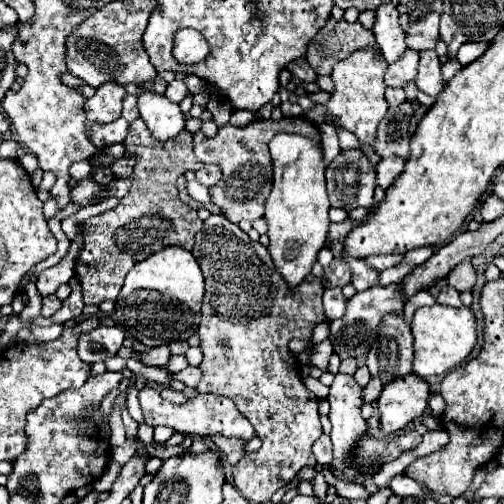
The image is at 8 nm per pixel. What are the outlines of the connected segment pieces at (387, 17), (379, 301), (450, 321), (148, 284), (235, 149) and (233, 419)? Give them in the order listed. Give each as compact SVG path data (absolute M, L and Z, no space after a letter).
M382 4L382 8L376 10L376 24L372 32L388 64L394 64L394 60L402 58L402 52L406 52L406 44L404 32L398 24L398 10L394 4Z
M392 284L392 286L374 286L368 288L364 292L356 292L350 300L348 300L348 308L346 314L338 320L330 322L330 338L334 344L334 352L340 354L340 358L350 358L350 356L364 356L370 350L370 344L374 342L374 338L378 336L378 328L382 324L382 318L386 314L400 314L404 308L404 288L402 284Z
M424 306L414 314L410 328L414 334L414 374L422 378L454 370L476 346L476 316L466 306Z
M168 246L132 266L118 294L114 320L148 348L188 340L200 324L202 296L204 276L192 252L180 246Z
M282 118L278 122L274 120L254 120L248 126L236 128L236 126L224 126L218 130L214 138L202 136L198 132L194 136L194 154L204 164L218 164L224 172L224 184L216 184L210 194L212 202L224 208L226 218L232 222L242 220L258 220L264 218L264 200L270 194L272 184L272 160L268 152L268 140L280 132L294 132L302 134L306 138L312 138L314 142L322 144L322 136L316 128L316 124L304 120L304 118Z
M144 386L138 392L138 400L142 406L144 422L152 428L156 426L170 426L176 432L192 438L208 438L212 440L214 436L226 436L226 438L240 438L240 440L252 440L256 436L254 426L234 408L234 402L230 398L218 396L218 394L196 394L188 398L184 404L172 404L160 396L160 392L152 386Z

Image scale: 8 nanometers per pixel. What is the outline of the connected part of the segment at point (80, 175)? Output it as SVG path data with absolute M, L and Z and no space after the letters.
M84 160L84 162L76 162L76 164L72 164L70 166L70 176L74 178L74 180L84 180L84 178L88 178L90 176L90 162L88 160Z

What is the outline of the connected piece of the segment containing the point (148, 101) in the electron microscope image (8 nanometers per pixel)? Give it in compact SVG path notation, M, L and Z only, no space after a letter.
M142 92L138 94L138 110L152 136L158 140L174 138L186 124L180 106L168 100L164 94Z

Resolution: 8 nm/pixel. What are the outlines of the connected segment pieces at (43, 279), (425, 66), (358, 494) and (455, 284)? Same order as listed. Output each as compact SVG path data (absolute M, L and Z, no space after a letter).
M78 230L78 236L76 240L72 242L68 254L60 260L60 264L44 270L38 280L36 280L36 286L38 286L38 292L42 298L54 294L58 290L58 286L66 284L72 276L74 276L74 262L76 262L76 252L78 252L78 244L82 244L80 240L80 230Z
M422 50L420 52L416 86L432 98L436 98L440 94L440 90L444 88L442 74L440 74L440 60L438 60L438 54L434 50Z
M326 468L322 470L322 474L326 476L326 482L328 482L328 486L334 486L337 490L338 495L347 499L362 499L367 500L370 497L367 489L360 484L349 483L346 481L338 480L334 478L334 474L328 470L326 472Z
M466 260L462 264L458 264L450 274L448 274L448 284L452 288L456 288L458 292L466 292L472 290L476 286L476 270L472 268L472 264Z

